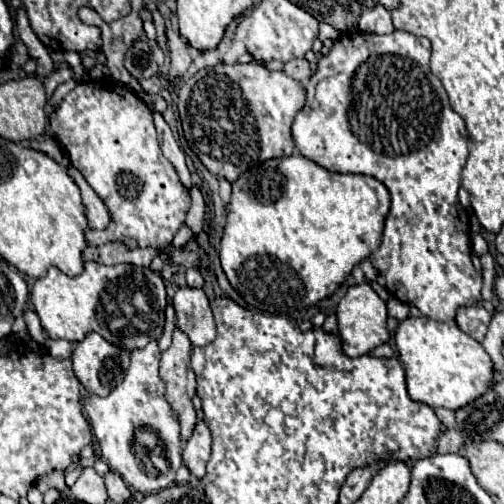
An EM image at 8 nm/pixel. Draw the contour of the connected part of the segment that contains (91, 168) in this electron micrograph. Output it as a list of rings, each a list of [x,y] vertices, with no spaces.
[[[104,80],[81,82],[53,108],[49,116],[51,134],[67,150],[71,164],[85,176],[87,184],[109,208],[109,228],[93,232],[101,234],[99,242],[121,240],[131,248],[153,246],[161,250],[171,244],[185,222],[191,198],[179,182],[173,164],[161,152],[153,126],[153,112],[135,94],[121,93],[111,80],[109,86]]]

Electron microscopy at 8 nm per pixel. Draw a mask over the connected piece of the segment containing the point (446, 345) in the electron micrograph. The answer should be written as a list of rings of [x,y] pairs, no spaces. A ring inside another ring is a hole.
[[[411,316],[399,324],[395,346],[401,362],[405,364],[409,396],[415,402],[423,402],[431,408],[457,410],[483,396],[495,384],[497,370],[485,348],[455,324],[437,322],[427,316]]]

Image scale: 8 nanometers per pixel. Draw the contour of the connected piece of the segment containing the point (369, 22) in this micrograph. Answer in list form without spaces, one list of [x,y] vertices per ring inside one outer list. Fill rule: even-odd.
[[[375,6],[371,10],[365,10],[359,16],[357,28],[361,32],[375,32],[375,34],[391,34],[395,30],[393,20],[391,20],[391,12],[385,10],[383,6]]]

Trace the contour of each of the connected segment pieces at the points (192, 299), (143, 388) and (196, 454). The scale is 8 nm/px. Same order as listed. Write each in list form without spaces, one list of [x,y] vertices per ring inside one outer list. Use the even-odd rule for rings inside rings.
[[[179,288],[173,296],[177,328],[189,336],[195,346],[205,346],[215,338],[215,322],[209,300],[201,288]]]
[[[157,342],[141,350],[133,350],[129,370],[121,382],[107,398],[87,396],[85,412],[91,430],[99,444],[99,456],[109,464],[109,468],[125,480],[125,484],[141,494],[153,494],[175,484],[175,472],[181,466],[181,440],[177,418],[165,402],[165,386],[159,378],[159,348]],[[139,436],[151,436],[157,444],[143,446]]]
[[[197,422],[193,436],[183,448],[183,464],[189,468],[191,476],[201,480],[205,476],[205,464],[209,460],[209,450],[211,450],[211,434],[205,422]]]

